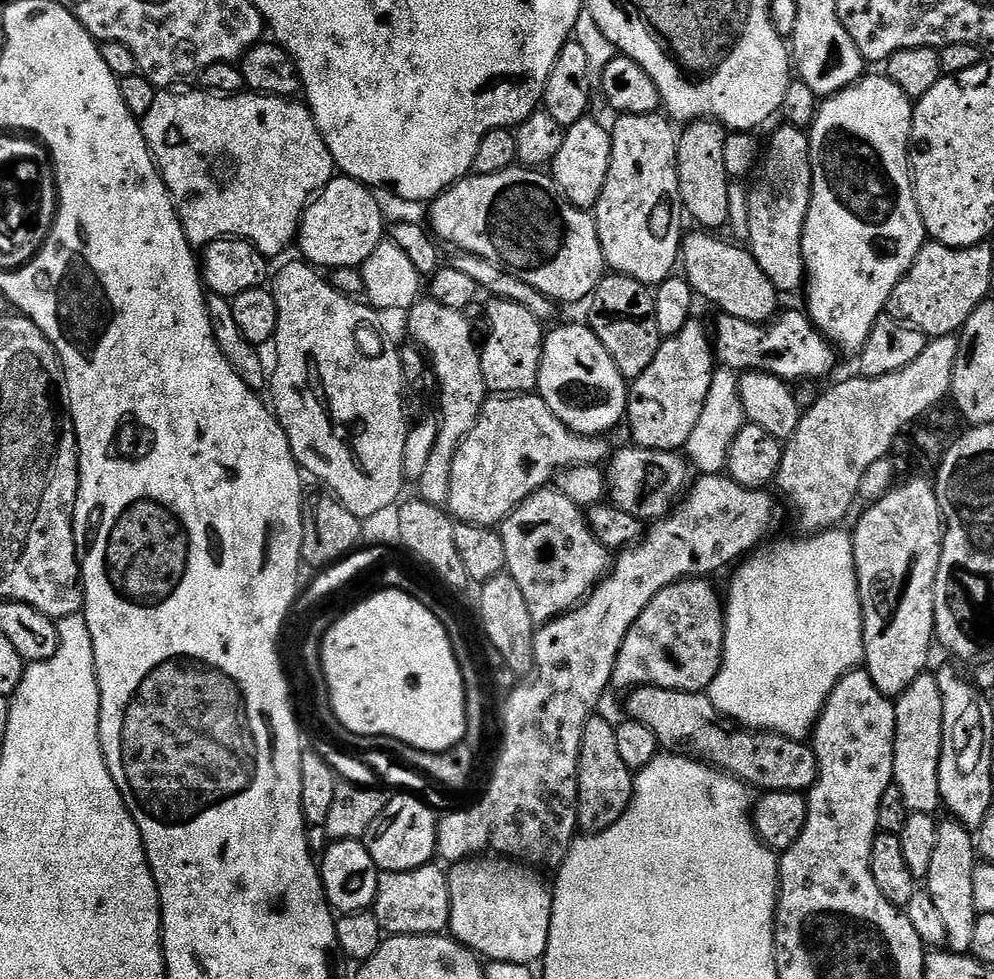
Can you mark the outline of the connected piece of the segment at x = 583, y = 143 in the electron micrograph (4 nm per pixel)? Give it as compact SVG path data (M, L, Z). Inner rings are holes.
M582 119L565 131L562 150L558 150L550 165L550 175L564 199L574 207L585 210L595 209L598 198L602 194L602 186L606 182L612 153L609 129L603 128L598 121L592 119Z

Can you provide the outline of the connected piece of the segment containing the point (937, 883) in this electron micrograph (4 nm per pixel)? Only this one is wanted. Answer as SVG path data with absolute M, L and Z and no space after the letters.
M944 818L937 823L937 841L930 870L926 877L926 891L934 898L934 907L946 926L947 947L957 954L968 954L974 942L974 922L978 915L974 906L974 870L978 863L973 833L957 820Z

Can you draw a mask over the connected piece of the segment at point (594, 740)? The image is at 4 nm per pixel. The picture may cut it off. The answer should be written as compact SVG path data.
M593 714L582 730L580 757L578 758L578 798L576 799L576 822L579 831L584 834L601 832L618 818L630 806L632 801L632 786L634 783L633 769L622 762L618 755L618 738L616 729L610 723Z

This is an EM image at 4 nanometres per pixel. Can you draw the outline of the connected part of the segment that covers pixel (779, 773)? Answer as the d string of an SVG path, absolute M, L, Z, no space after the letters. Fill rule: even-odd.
M645 686L631 689L627 696L627 719L646 726L646 730L654 734L657 745L669 753L691 756L735 776L744 781L745 785L757 784L760 790L803 793L816 780L816 756L807 743L767 730L727 732L720 711L712 705L712 699L704 692L679 692Z

